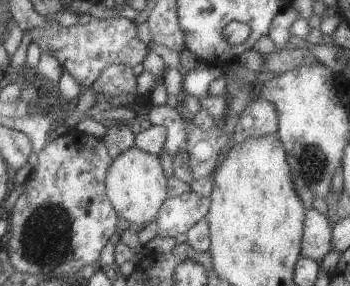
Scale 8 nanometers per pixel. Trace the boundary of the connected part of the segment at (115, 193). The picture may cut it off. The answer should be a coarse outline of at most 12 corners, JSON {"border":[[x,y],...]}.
{"border":[[128,147],[106,173],[120,218],[145,226],[169,197],[157,154]]}

